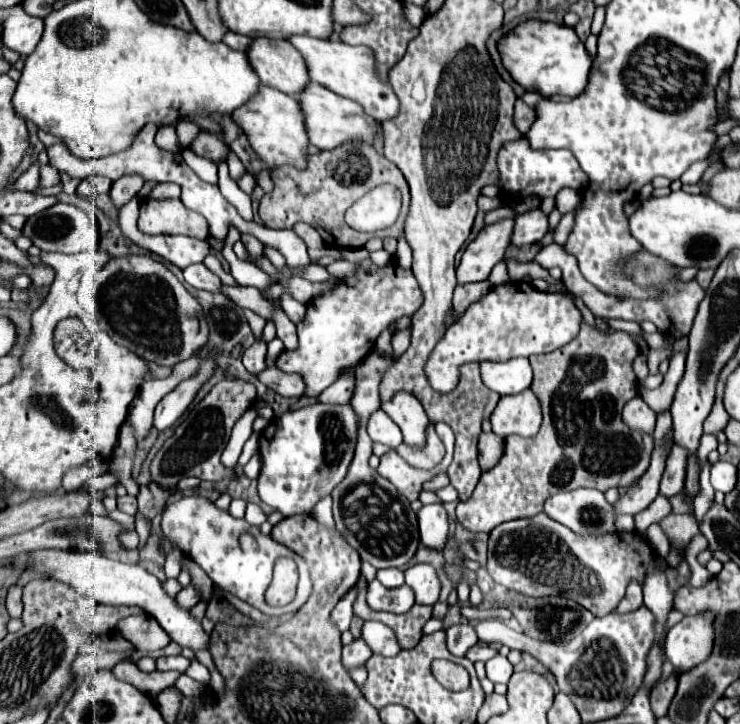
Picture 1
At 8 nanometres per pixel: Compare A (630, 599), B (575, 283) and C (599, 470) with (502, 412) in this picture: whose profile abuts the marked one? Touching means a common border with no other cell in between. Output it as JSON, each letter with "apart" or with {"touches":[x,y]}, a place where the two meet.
{"A":"apart","B":"apart","C":{"touches":[541,419]}}

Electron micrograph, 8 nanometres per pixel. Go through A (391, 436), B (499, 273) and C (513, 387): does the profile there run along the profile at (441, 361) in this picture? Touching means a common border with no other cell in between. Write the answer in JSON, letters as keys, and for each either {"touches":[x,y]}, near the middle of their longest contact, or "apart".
{"A":"apart","B":{"touches":[501,285]},"C":{"touches":[506,360]}}

